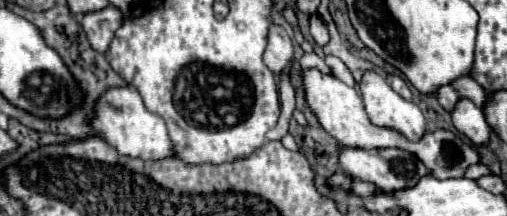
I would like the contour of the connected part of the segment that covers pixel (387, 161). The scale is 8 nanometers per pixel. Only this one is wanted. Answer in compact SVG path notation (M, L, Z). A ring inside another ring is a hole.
M344 148L340 154L340 168L358 180L364 182L372 182L378 188L386 190L386 192L394 192L400 188L410 188L414 184L418 184L418 180L422 176L428 176L432 172L428 172L428 168L410 152L404 152L400 148L384 148L384 150L360 150L360 148Z

